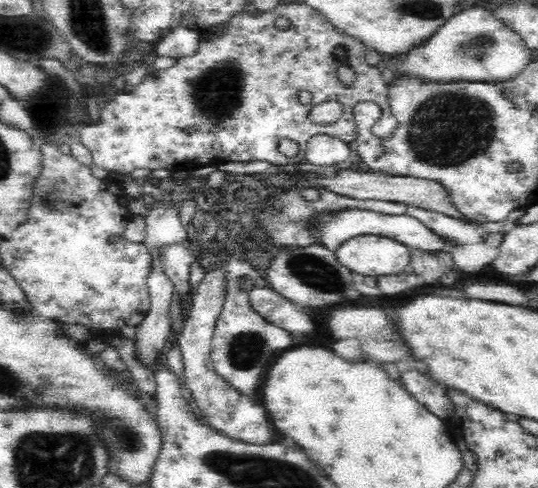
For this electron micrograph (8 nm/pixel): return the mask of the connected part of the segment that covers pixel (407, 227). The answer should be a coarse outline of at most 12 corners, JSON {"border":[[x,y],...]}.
{"border":[[343,210],[317,219],[321,245],[335,253],[361,235],[428,253],[459,246],[409,214]]}

